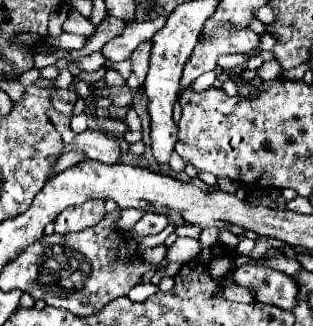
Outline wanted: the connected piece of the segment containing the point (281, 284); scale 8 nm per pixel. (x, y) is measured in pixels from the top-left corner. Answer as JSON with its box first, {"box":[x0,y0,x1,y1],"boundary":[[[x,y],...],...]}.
{"box":[235,265,295,309],"boundary":[[[241,265],[235,269],[235,283],[253,293],[255,301],[281,309],[295,307],[295,283],[291,277],[261,265]]]}

